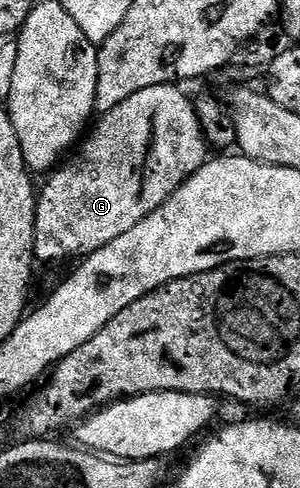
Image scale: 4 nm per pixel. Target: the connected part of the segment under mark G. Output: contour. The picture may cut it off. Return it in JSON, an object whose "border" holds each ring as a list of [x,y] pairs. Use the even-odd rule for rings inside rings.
{"border":[[[163,84],[146,86],[146,90],[130,94],[126,102],[118,102],[114,110],[103,113],[100,121],[97,119],[91,125],[75,155],[45,179],[49,180],[39,189],[34,222],[37,261],[68,260],[71,256],[83,258],[102,250],[102,246],[114,242],[114,238],[122,238],[126,230],[134,230],[142,218],[154,214],[158,206],[165,204],[205,164],[210,149],[204,143],[202,126],[198,126],[193,97],[188,97],[182,89],[174,84]]]}

